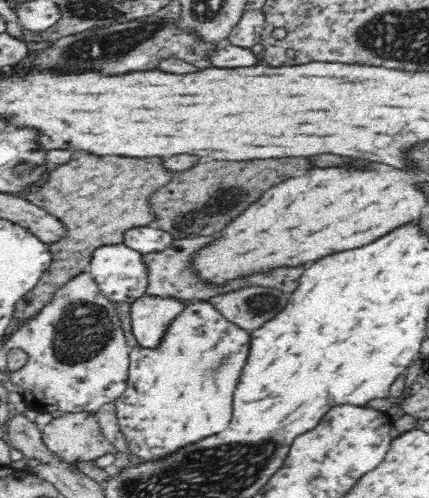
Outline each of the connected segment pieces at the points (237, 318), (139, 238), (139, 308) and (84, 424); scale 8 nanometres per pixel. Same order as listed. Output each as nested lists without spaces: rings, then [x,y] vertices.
[[[252,286],[216,294],[208,302],[224,319],[251,332],[280,314],[288,306],[289,300],[290,293]]]
[[[142,226],[130,229],[124,235],[124,245],[134,248],[137,252],[152,254],[162,252],[174,246],[176,239],[169,232],[155,226]]]
[[[144,296],[131,305],[132,330],[140,347],[156,348],[172,322],[184,312],[184,304],[172,297]]]
[[[65,413],[61,417],[53,418],[49,424],[41,428],[41,435],[48,451],[62,459],[62,461],[73,465],[76,462],[94,461],[104,454],[115,453],[114,445],[104,436],[94,414],[87,413]]]

